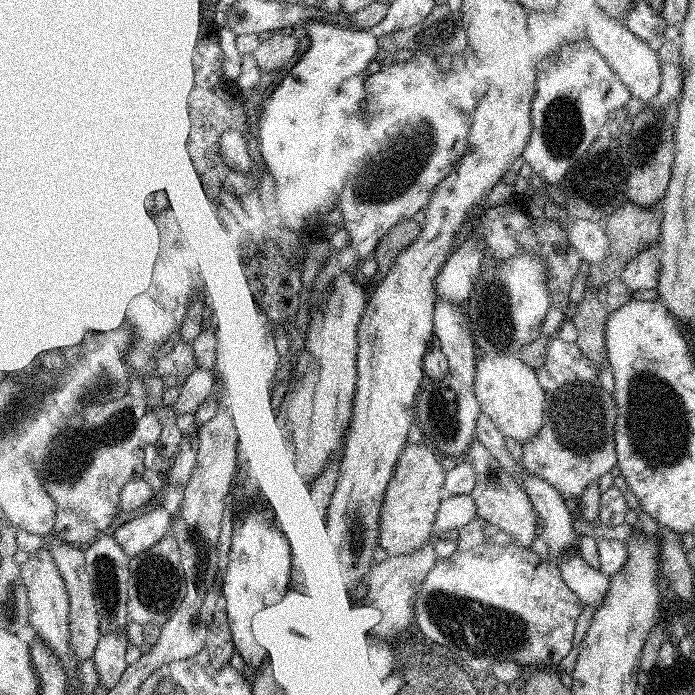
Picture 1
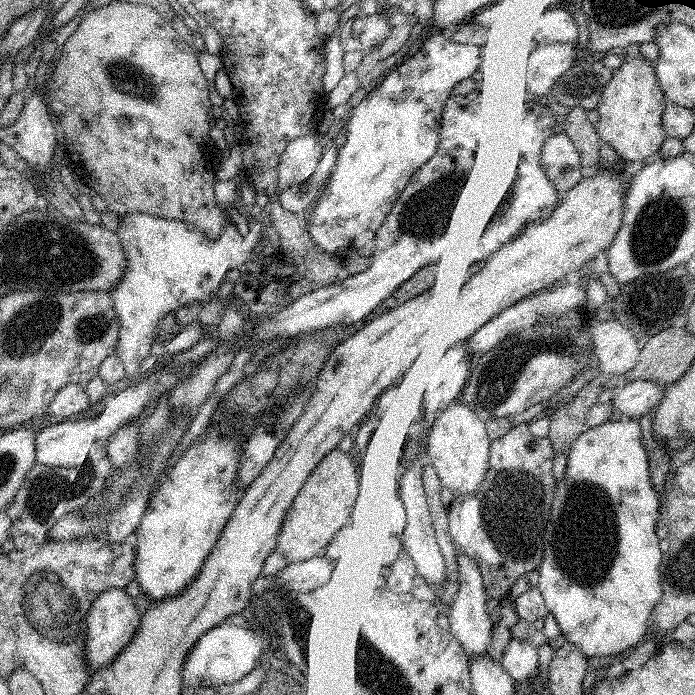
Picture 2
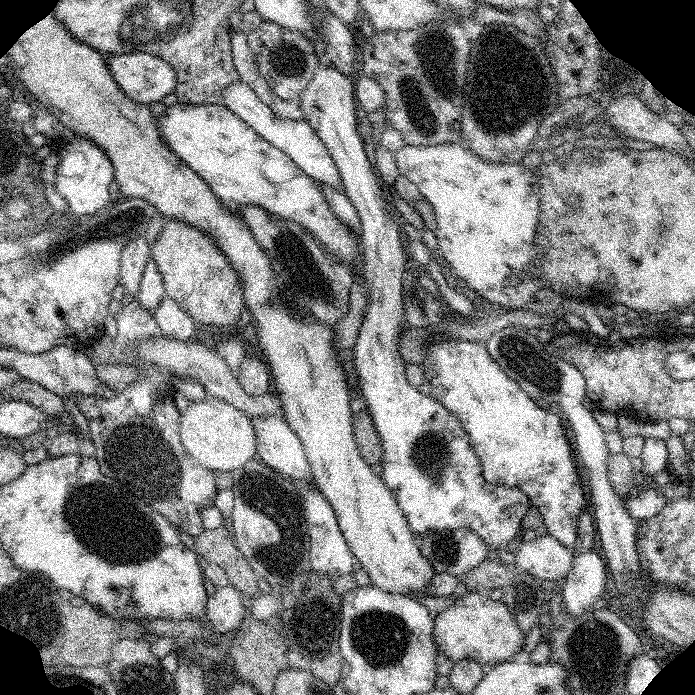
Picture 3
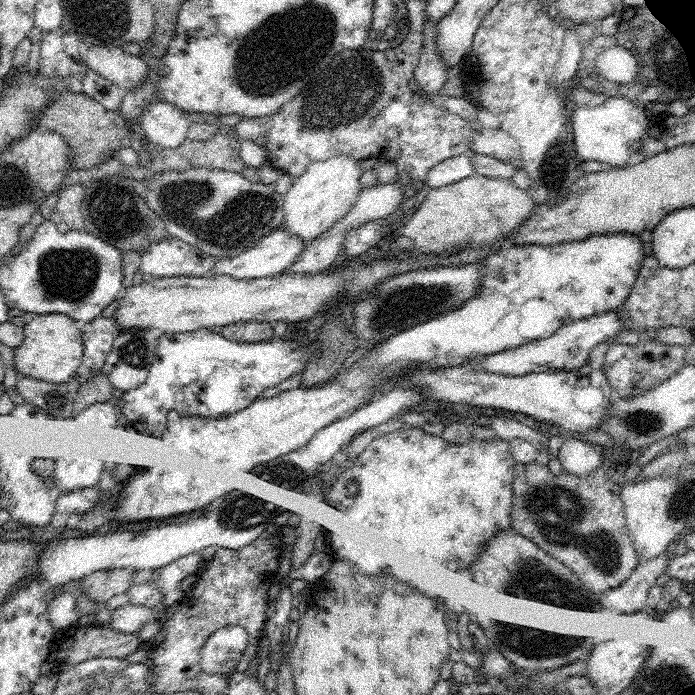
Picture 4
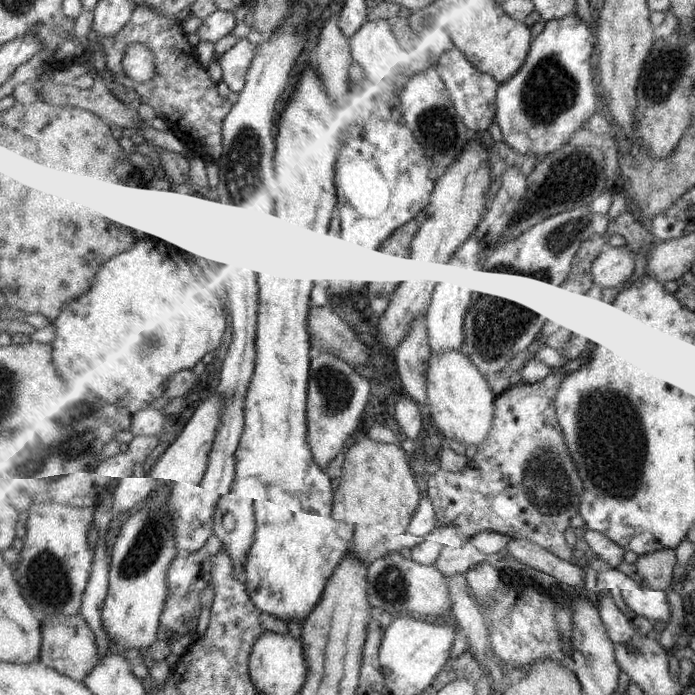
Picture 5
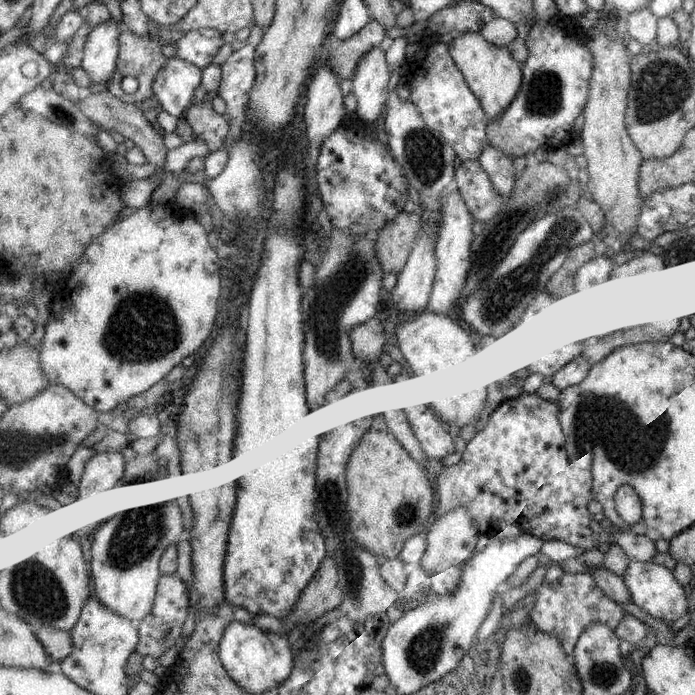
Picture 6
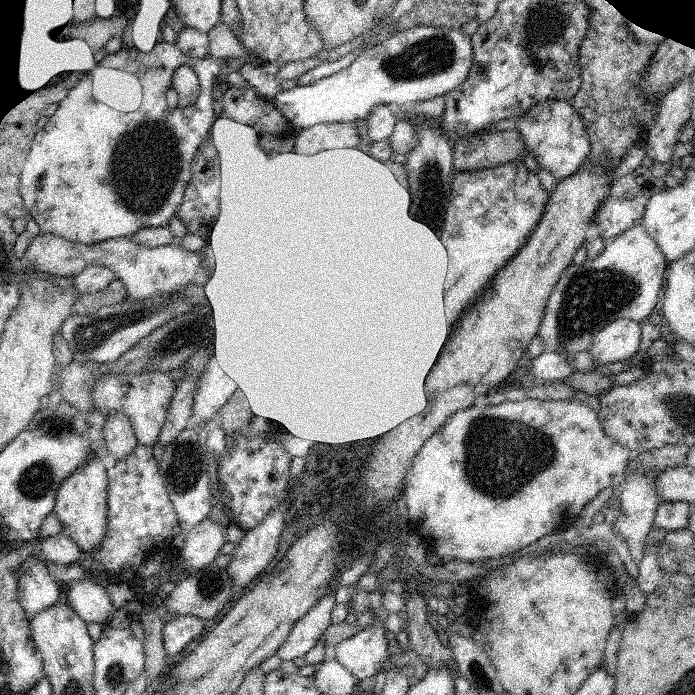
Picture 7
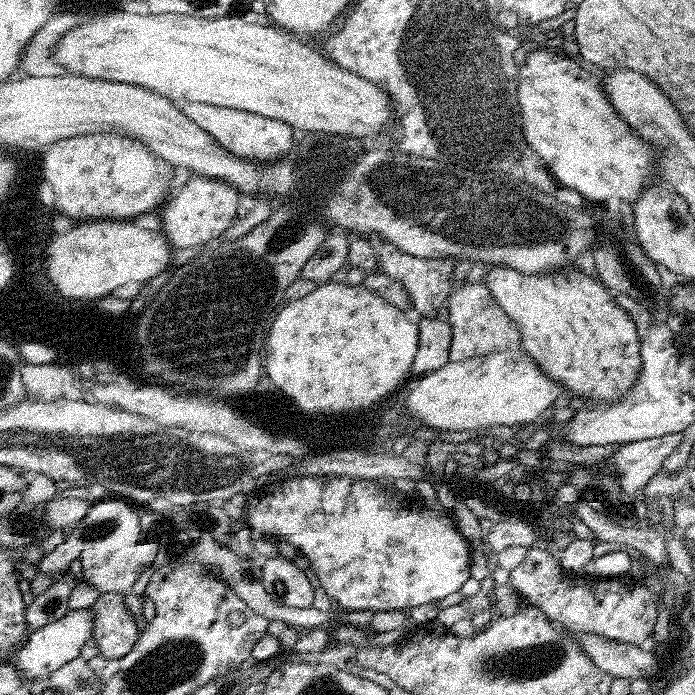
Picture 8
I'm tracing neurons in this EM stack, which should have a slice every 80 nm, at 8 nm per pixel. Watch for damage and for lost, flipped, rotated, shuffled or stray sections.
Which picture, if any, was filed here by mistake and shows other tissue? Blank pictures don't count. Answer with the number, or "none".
8

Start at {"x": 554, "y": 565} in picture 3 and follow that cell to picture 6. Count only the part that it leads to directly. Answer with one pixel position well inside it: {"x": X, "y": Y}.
{"x": 371, "y": 85}

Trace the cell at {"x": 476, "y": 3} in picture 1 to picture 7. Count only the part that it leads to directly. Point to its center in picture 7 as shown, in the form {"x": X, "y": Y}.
{"x": 79, "y": 504}

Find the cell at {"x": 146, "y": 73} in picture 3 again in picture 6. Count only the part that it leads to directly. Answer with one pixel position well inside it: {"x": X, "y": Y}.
{"x": 260, "y": 661}

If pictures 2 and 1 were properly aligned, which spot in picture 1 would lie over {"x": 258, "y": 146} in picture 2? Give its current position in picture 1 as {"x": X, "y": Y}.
{"x": 191, "y": 146}

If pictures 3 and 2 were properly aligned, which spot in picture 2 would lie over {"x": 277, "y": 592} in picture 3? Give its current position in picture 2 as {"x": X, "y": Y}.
{"x": 611, "y": 351}

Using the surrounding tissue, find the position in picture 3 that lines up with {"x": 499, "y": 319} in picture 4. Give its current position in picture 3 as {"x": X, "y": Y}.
{"x": 296, "y": 200}

